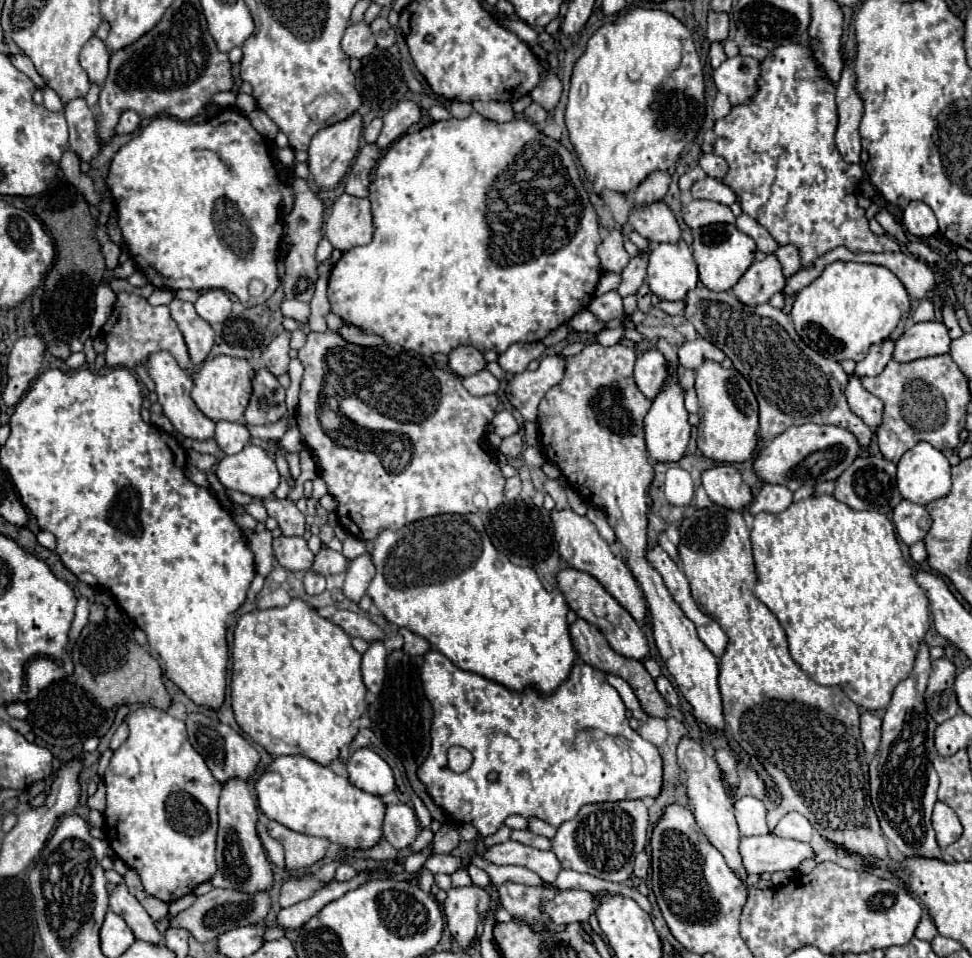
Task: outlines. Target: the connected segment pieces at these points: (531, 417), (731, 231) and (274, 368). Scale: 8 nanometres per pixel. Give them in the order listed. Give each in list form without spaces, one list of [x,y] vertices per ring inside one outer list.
[[[559,355],[543,357],[535,371],[523,371],[509,379],[507,397],[525,421],[536,421],[538,407],[545,393],[563,377],[563,359]]]
[[[707,225],[693,231],[693,255],[699,267],[699,281],[711,291],[729,291],[755,259],[755,241],[735,225]]]
[[[283,331],[281,335],[277,335],[267,347],[265,351],[261,353],[261,361],[265,363],[265,367],[275,375],[283,375],[287,373],[287,367],[289,367],[289,339],[291,339],[291,333],[289,331]]]

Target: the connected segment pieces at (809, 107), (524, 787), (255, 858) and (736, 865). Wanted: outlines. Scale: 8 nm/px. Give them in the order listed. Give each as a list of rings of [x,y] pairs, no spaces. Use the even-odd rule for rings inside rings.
[[[799,43],[775,47],[761,63],[761,77],[757,93],[749,103],[731,107],[729,115],[715,121],[715,145],[713,153],[721,155],[729,171],[721,179],[731,187],[743,207],[743,213],[755,219],[773,235],[779,245],[795,245],[801,253],[803,269],[813,267],[815,259],[835,247],[847,247],[853,253],[885,253],[901,251],[901,245],[889,235],[875,235],[869,229],[865,209],[857,205],[859,181],[863,177],[861,165],[849,165],[843,161],[835,147],[837,129],[837,105],[835,85],[823,75],[823,67],[813,55],[813,49]]]
[[[429,649],[421,667],[421,681],[425,695],[433,705],[433,725],[431,751],[417,769],[417,777],[425,785],[433,803],[443,809],[453,823],[471,823],[481,837],[493,835],[509,815],[521,815],[525,819],[537,817],[553,827],[559,827],[561,823],[575,817],[583,805],[643,799],[647,795],[657,797],[661,791],[663,771],[659,749],[641,739],[641,751],[631,751],[631,739],[637,739],[639,733],[629,727],[625,705],[619,693],[609,683],[605,683],[605,673],[587,663],[575,663],[569,677],[551,695],[541,695],[531,685],[517,693],[477,673],[463,671],[441,651]],[[593,729],[603,731],[605,739],[593,741]],[[453,745],[471,749],[473,753],[469,771],[461,775],[451,773],[447,767],[447,749]],[[491,771],[497,773],[497,781],[487,779]]]
[[[233,777],[223,783],[219,797],[219,833],[217,833],[217,873],[211,879],[213,887],[239,889],[253,893],[255,889],[269,889],[273,881],[271,863],[267,861],[265,849],[255,831],[257,803],[251,787],[245,779]]]
[[[683,737],[677,745],[677,761],[679,761],[681,771],[687,777],[687,783],[685,783],[687,797],[689,797],[689,805],[691,805],[691,811],[695,815],[699,829],[721,851],[727,865],[739,875],[739,879],[745,879],[747,873],[743,873],[743,865],[741,865],[741,857],[739,857],[739,837],[741,835],[737,829],[735,815],[733,815],[731,797],[725,791],[725,785],[721,781],[721,773],[719,773],[715,759],[709,755],[709,761],[707,761],[707,753],[703,751],[703,747],[697,741]]]

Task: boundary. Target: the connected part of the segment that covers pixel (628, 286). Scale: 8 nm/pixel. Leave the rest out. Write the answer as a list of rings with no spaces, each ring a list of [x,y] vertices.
[[[639,251],[639,255],[631,257],[629,265],[623,269],[623,273],[621,273],[623,281],[617,289],[617,293],[621,297],[633,295],[641,287],[641,283],[645,281],[645,275],[647,275],[645,269],[647,269],[647,251]]]

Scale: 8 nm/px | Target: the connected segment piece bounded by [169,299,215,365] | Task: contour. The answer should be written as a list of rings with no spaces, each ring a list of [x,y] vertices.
[[[173,299],[169,303],[169,309],[171,309],[171,317],[177,321],[177,325],[185,337],[191,363],[201,365],[213,347],[215,333],[213,333],[211,325],[197,315],[193,303],[189,303],[189,301]]]

